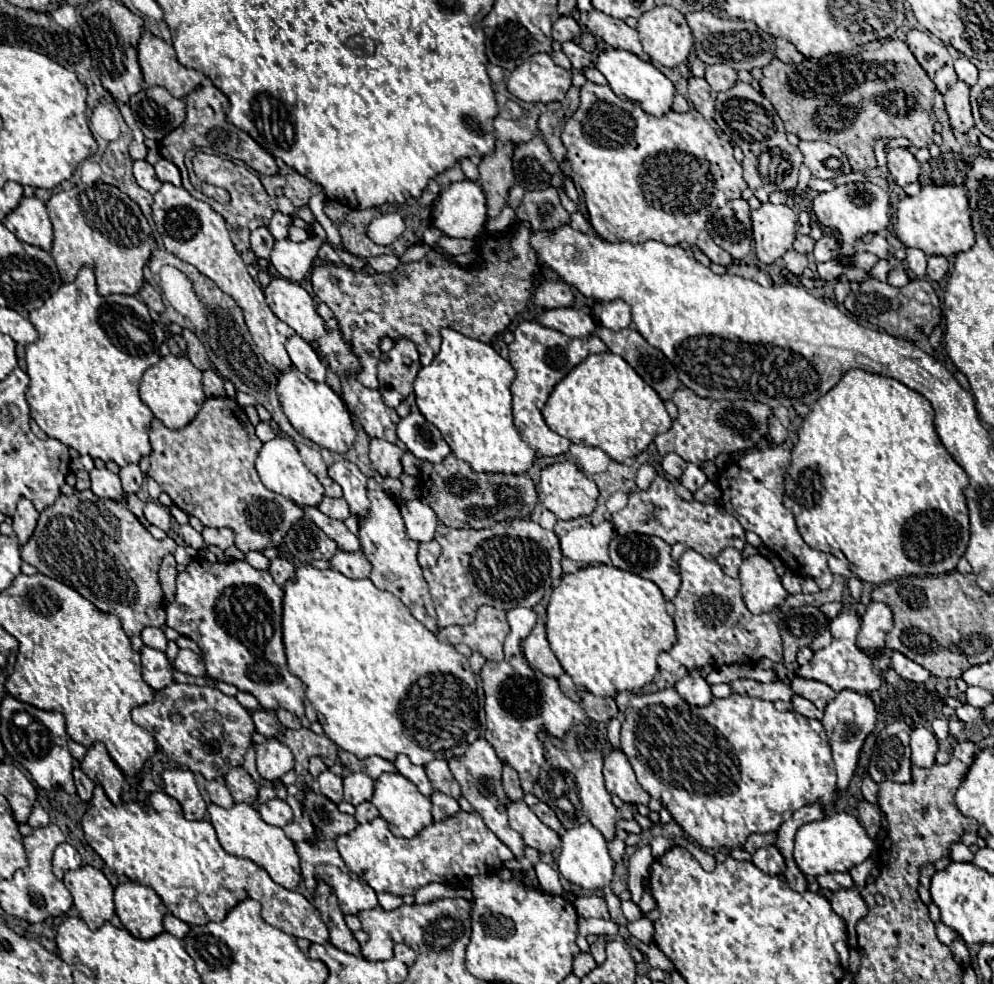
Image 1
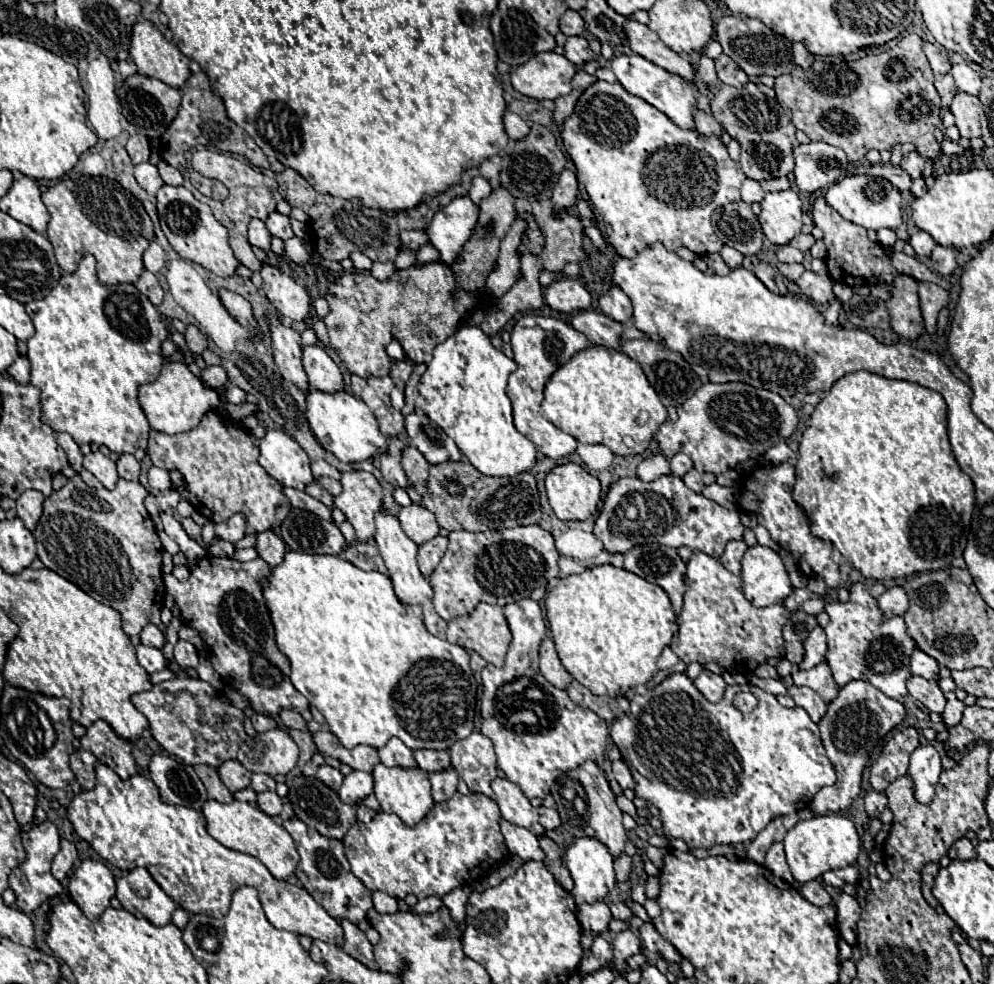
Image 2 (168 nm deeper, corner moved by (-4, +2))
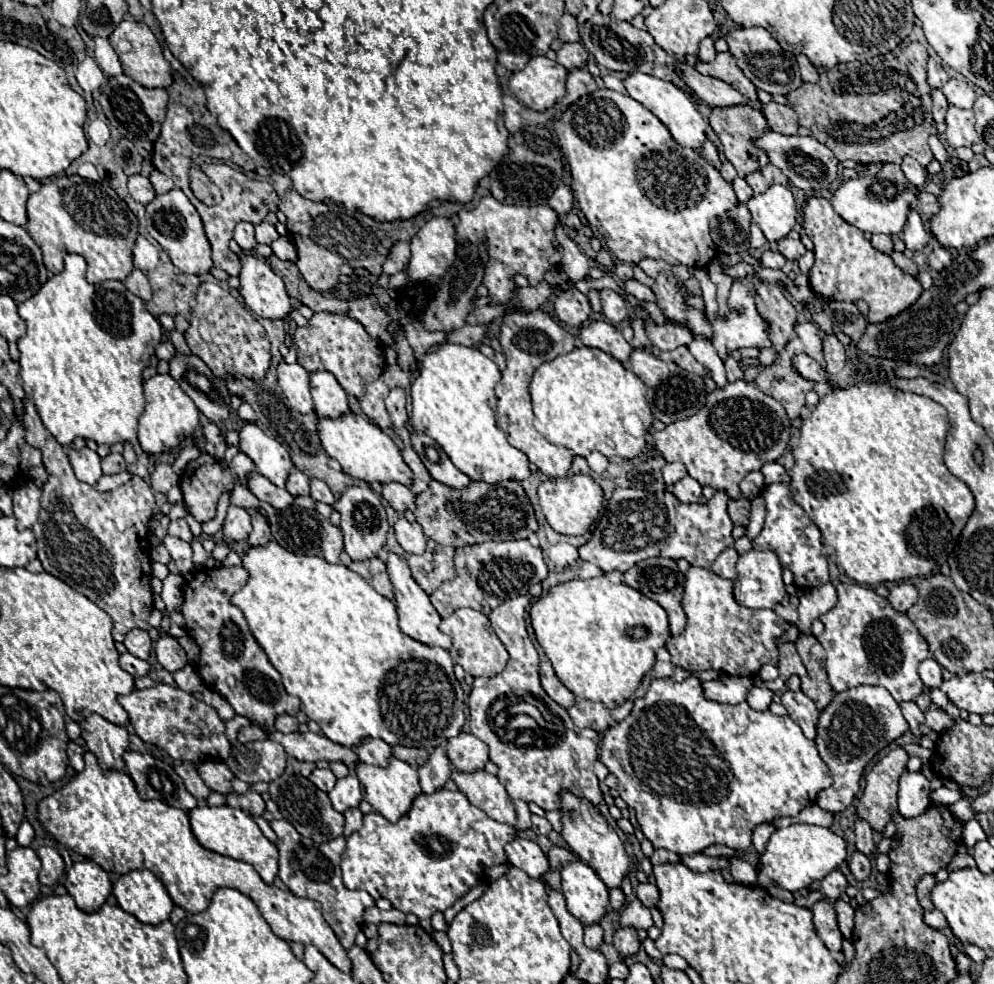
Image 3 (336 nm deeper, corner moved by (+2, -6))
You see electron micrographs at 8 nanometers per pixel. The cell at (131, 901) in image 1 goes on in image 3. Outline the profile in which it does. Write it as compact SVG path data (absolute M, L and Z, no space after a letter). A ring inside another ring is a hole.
M132 870L120 876L114 884L114 896L122 910L144 924L164 922L174 908L164 884L150 870Z

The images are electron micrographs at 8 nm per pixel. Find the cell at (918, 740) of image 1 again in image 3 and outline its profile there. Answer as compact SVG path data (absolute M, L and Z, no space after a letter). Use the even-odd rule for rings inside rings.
M904 772L900 778L900 790L898 790L898 812L902 818L916 818L922 814L928 806L928 792L930 784L922 772Z

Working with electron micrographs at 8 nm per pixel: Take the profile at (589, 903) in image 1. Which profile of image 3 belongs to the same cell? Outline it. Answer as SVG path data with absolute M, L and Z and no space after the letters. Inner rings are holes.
M600 924L584 926L584 944L592 950L598 950L602 944L602 934L604 934L604 930L600 928Z

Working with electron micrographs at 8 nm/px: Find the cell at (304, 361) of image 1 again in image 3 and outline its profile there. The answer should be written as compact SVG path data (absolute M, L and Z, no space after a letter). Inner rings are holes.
M314 372L310 376L310 390L318 418L340 418L350 412L346 392L330 372Z

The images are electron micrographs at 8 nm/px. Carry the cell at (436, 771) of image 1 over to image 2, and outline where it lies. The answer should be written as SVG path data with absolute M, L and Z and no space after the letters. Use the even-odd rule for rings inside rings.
M416 750L414 758L424 772L438 772L450 768L450 754L444 750Z

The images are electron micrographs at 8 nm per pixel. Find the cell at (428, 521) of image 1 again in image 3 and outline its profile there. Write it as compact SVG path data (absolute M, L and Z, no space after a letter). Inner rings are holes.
M400 518L394 524L396 530L396 538L400 542L400 546L408 552L408 554L422 554L426 548L426 534L422 532L422 526L418 522L408 522L406 518Z

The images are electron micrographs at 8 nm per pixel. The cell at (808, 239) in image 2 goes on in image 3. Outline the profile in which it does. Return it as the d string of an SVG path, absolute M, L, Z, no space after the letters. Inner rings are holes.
M782 238L782 240L778 242L778 250L780 250L788 260L798 260L798 258L806 252L806 248L804 248L804 244L802 244L800 240L790 240L790 238Z

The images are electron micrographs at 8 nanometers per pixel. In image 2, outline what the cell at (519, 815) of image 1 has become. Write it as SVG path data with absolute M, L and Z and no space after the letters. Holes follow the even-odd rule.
M496 778L492 782L492 790L496 794L496 804L500 806L502 818L516 826L528 828L536 836L544 834L544 828L538 822L538 810L530 804L530 800L522 794L522 790L516 784Z

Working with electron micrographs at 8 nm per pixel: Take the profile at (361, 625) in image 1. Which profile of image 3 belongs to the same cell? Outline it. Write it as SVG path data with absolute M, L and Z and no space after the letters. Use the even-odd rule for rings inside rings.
M276 540L268 542L266 546L248 546L242 552L242 566L248 570L248 580L230 598L230 602L244 612L256 642L266 652L270 664L280 672L286 692L296 696L296 698L300 698L300 702L302 702L300 710L322 728L326 738L330 738L332 742L336 742L340 746L352 748L352 746L356 746L360 742L360 738L370 736L370 738L382 738L390 746L394 746L394 744L416 746L416 748L424 748L424 750L432 752L438 746L446 746L448 738L460 734L460 730L464 726L464 720L466 720L464 718L464 690L462 690L460 682L454 676L450 654L446 650L442 650L442 648L426 646L426 644L420 644L420 642L412 640L410 636L404 636L400 632L400 628L398 628L396 606L388 598L380 596L360 574L352 572L344 564L330 564L324 558L318 558L318 556L298 556L298 554L292 554L292 552L284 550Z

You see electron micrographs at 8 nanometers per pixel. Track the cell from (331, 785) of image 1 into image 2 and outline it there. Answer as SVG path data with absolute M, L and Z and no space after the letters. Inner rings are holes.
M324 764L324 766L318 768L318 778L320 778L328 788L338 790L338 788L342 786L342 778L344 778L344 776L340 774L340 770L336 770L336 768Z

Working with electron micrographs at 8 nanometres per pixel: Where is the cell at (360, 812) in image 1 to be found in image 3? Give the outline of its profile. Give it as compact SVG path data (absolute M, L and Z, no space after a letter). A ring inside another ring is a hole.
M358 808L346 810L346 812L344 812L344 818L346 818L344 836L350 836L352 832L356 832L356 830L360 830L360 828L362 828L362 812L360 812Z

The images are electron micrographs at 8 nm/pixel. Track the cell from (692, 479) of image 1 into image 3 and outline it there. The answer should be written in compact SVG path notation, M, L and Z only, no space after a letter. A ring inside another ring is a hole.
M690 476L678 480L670 490L672 490L672 494L674 494L680 502L684 502L684 504L698 502L698 500L700 500L700 494L702 494L702 486L700 486L694 478L690 478Z

